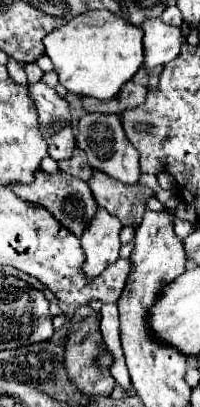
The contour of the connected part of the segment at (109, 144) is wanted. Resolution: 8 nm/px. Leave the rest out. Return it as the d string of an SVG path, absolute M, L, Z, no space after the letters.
M87 113L81 117L77 127L77 147L87 153L91 167L99 167L103 173L109 173L123 185L135 185L139 181L139 153L135 153L135 147L127 141L123 127L119 125L119 115Z

